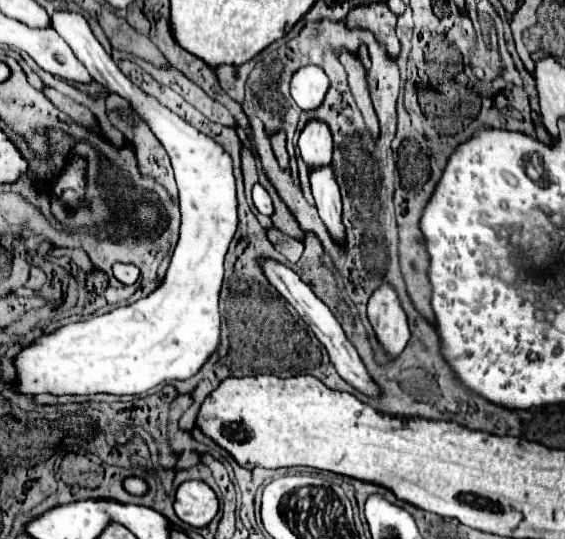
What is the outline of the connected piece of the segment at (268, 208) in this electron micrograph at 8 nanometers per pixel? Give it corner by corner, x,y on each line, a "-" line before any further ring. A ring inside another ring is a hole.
259,183
253,187
253,203
255,203
259,213
263,213
263,215
271,215
273,213
271,197
269,197
269,193

